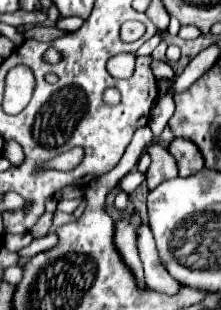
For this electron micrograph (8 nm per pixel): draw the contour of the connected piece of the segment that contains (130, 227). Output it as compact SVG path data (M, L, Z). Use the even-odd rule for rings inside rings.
M130 214L120 218L120 222L116 222L116 248L120 250L124 262L132 268L132 272L136 274L136 280L140 282L140 286L144 286L144 274L142 274L142 266L140 266L140 258L136 254L136 222L140 222L138 214Z

